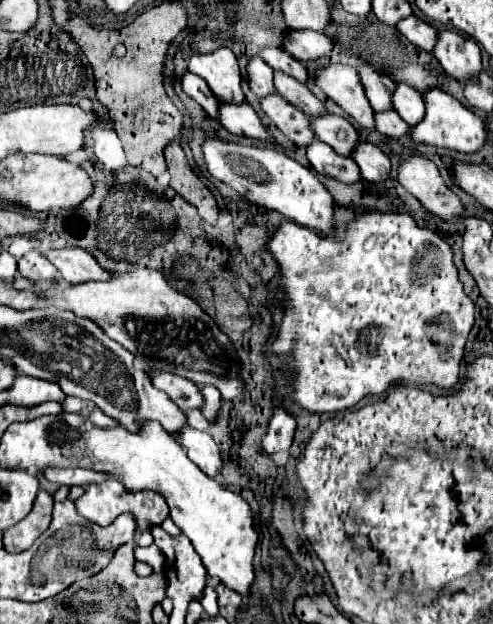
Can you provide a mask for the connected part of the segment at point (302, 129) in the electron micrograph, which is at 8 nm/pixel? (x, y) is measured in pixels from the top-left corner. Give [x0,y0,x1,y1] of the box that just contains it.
[261,94,315,146]

